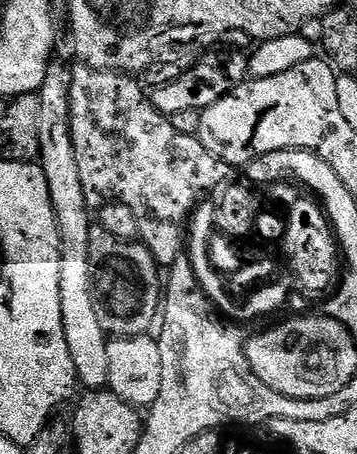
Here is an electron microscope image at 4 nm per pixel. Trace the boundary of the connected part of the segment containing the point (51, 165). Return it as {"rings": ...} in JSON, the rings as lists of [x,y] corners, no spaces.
{"rings":[[[59,61],[53,62],[46,73],[46,81],[39,89],[42,101],[38,133],[40,134],[40,158],[38,165],[44,170],[46,185],[50,189],[50,201],[60,234],[62,253],[62,329],[66,333],[66,349],[70,349],[70,361],[74,361],[76,377],[81,388],[98,391],[108,387],[110,381],[109,336],[94,313],[92,278],[90,277],[90,233],[94,215],[86,201],[82,187],[82,173],[78,171],[78,157],[72,140],[70,125],[70,81],[72,72]]]}

